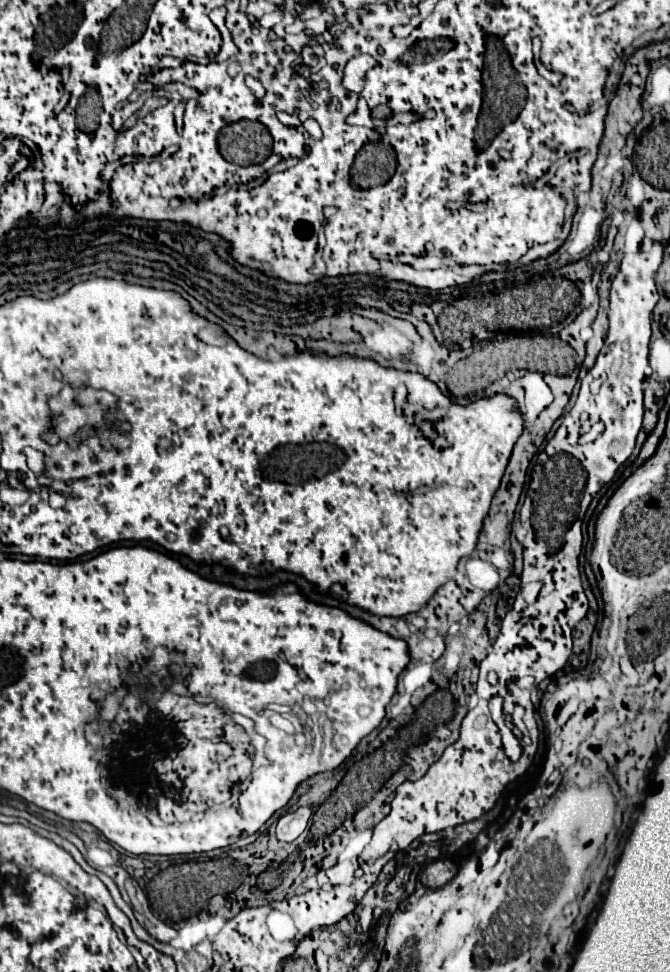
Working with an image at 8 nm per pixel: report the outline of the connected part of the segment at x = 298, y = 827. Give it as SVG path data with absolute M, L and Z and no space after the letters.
M297 808L293 812L283 814L279 818L279 822L277 822L277 838L279 838L279 842L297 840L307 830L311 814L313 814L311 808Z

